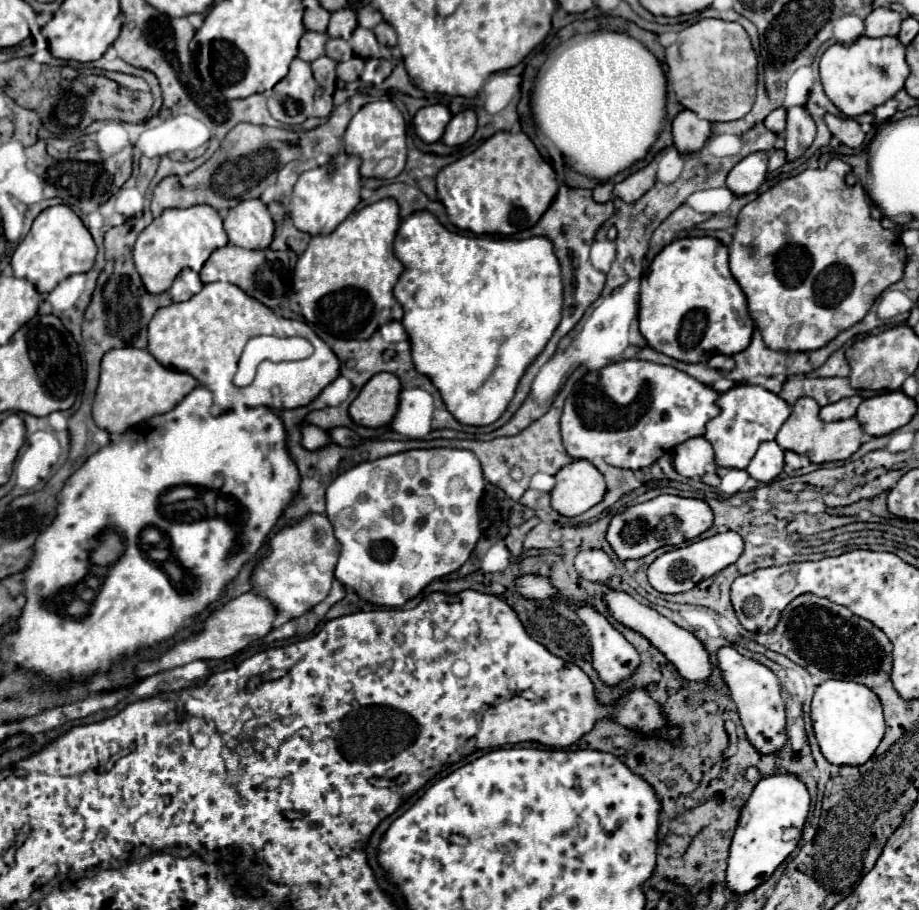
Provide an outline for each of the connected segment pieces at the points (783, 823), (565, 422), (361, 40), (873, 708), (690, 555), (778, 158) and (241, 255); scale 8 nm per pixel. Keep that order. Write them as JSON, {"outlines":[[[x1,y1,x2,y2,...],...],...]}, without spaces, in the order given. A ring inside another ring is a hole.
{"outlines":[[[792,773,764,777,756,783,750,799,742,807,740,821,730,845,726,881,730,891,748,893,764,883,776,867,798,847,802,827,810,811,810,793,806,785]],[[626,359,608,363,604,369,586,373,580,381,574,383,572,393,568,395,560,419,562,441,572,459,596,459,602,457,612,467,622,469,642,469,658,461,662,455,670,453,676,445,704,435,706,423,720,413,716,399,720,393,710,385,700,383,684,371,678,371,670,365,656,365,654,361]],[[358,27,352,37,350,37,350,47,352,51,362,57,362,59,370,59,370,57,378,57,380,53,380,47,378,47,378,41,374,37,374,33,370,29,364,29,364,27]],[[824,681,812,699,812,723,822,755,834,765,864,765,884,737,884,715,876,693,852,681]],[[726,531,726,533,718,533,714,537,690,543,686,547,662,553,660,557,654,559,654,563,648,567,648,581,650,585,660,591,660,593,682,593,682,591,690,591,696,583,712,577,714,573,722,571,724,567,732,565,738,561,738,557,742,555,744,543,742,537,734,531]],[[774,149,770,151,770,161,768,161,768,169,776,171,786,163,786,151,784,149]],[[224,245,220,249,216,249,210,259,204,263,202,271,200,271,200,279,202,283,212,283,212,281,228,281,232,285,238,285,244,293,248,293,250,297,258,299,260,303,268,305,270,309,278,309,280,303,284,301,286,289,284,283,280,281,280,277,270,269,268,262,281,261,284,266,289,265,289,256,284,251,274,251,270,248,264,250,248,250,236,245]]]}

